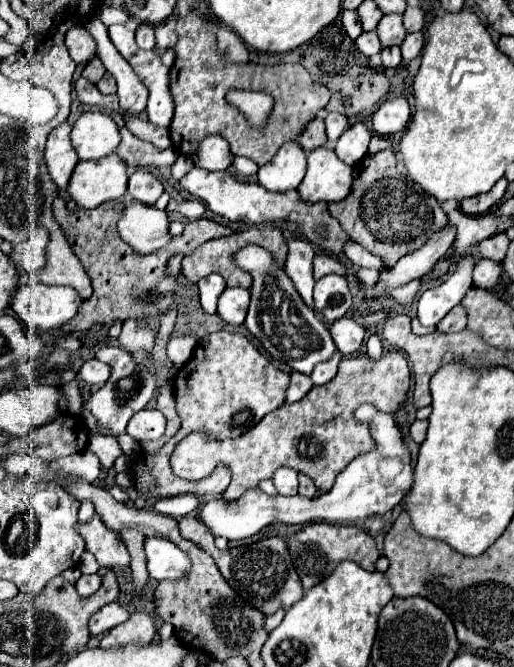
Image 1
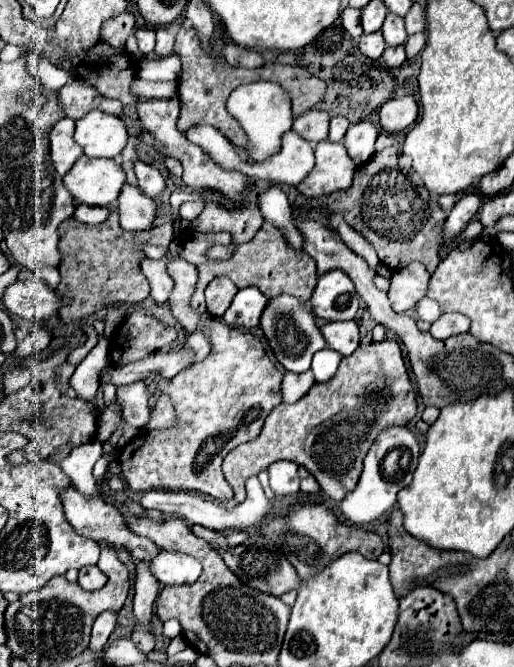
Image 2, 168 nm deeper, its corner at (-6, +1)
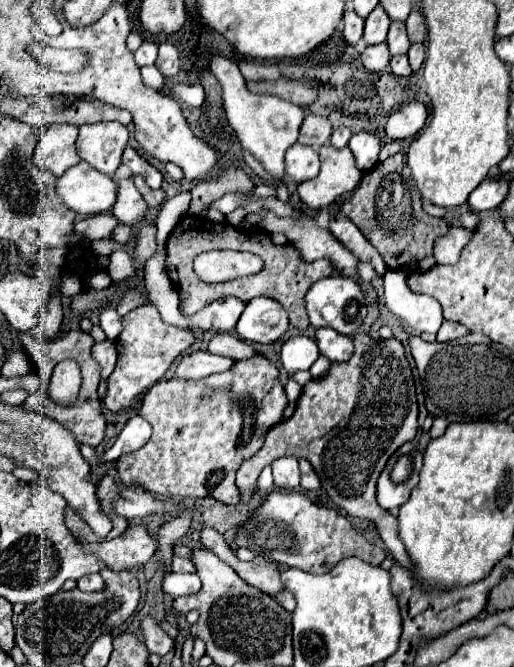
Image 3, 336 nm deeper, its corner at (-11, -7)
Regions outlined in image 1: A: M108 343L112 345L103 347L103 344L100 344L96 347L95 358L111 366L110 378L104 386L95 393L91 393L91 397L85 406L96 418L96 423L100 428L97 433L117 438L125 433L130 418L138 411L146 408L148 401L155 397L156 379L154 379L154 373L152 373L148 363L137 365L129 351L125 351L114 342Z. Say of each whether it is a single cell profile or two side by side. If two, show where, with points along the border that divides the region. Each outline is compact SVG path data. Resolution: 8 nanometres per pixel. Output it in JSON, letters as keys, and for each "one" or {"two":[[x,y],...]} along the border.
{"A":"one"}

